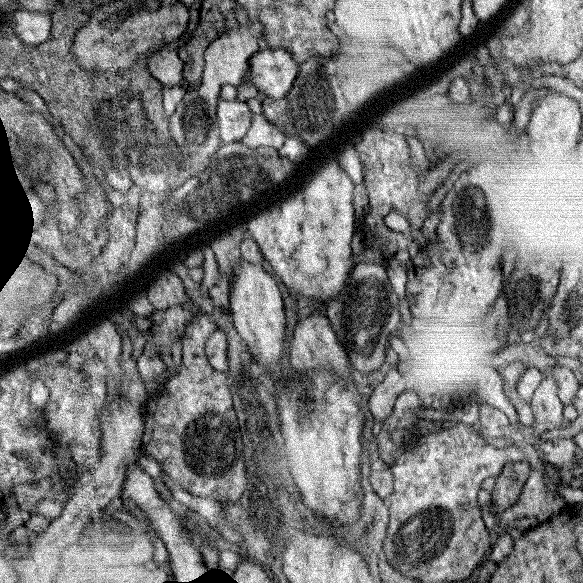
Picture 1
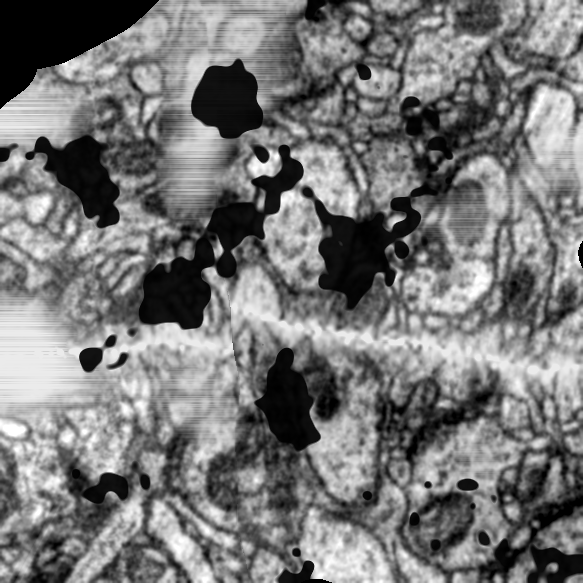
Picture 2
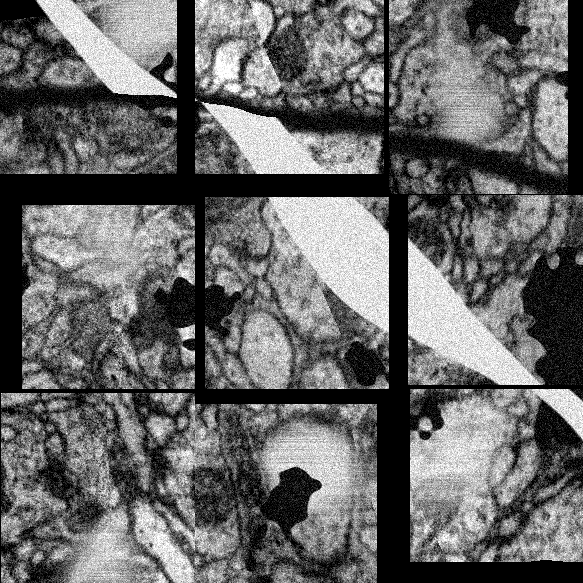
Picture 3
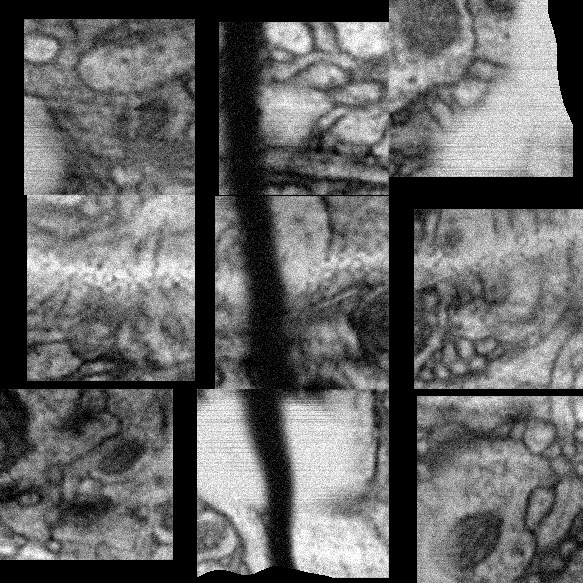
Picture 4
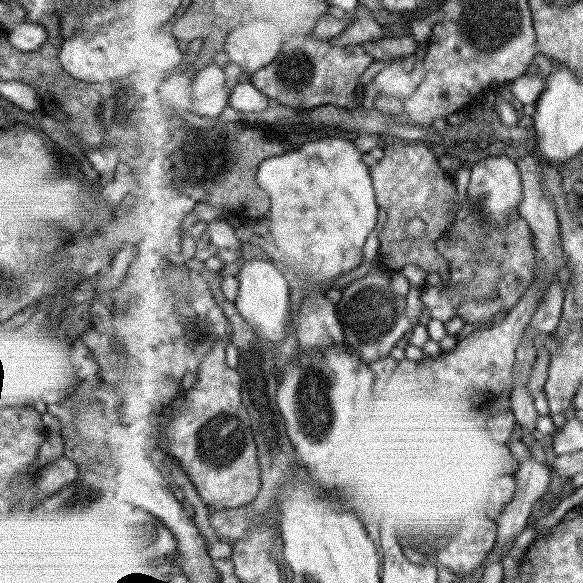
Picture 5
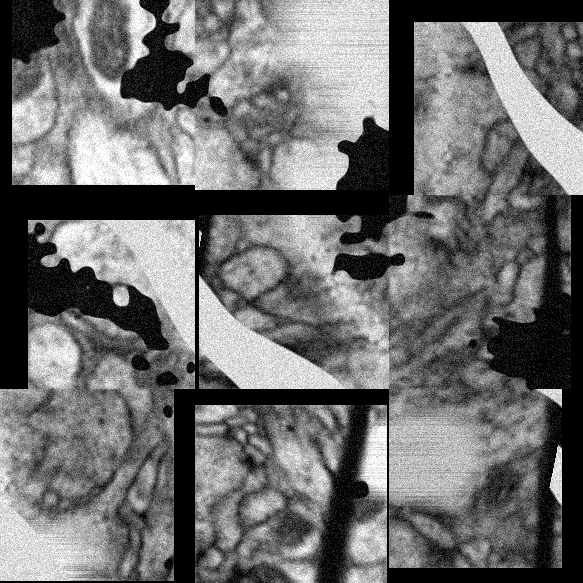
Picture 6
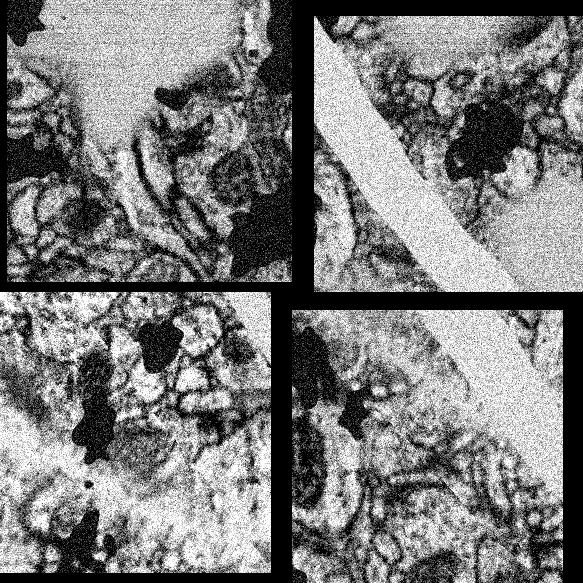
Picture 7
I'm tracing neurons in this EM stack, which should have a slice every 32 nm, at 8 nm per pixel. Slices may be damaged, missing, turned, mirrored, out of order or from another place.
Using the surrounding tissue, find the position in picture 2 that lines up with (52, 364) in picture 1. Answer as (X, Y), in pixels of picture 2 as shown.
(81, 405)

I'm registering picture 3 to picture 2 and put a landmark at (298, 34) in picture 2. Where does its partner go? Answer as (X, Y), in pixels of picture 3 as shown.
(303, 29)

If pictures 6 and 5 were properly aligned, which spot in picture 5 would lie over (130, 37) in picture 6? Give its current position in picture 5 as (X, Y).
(338, 402)

